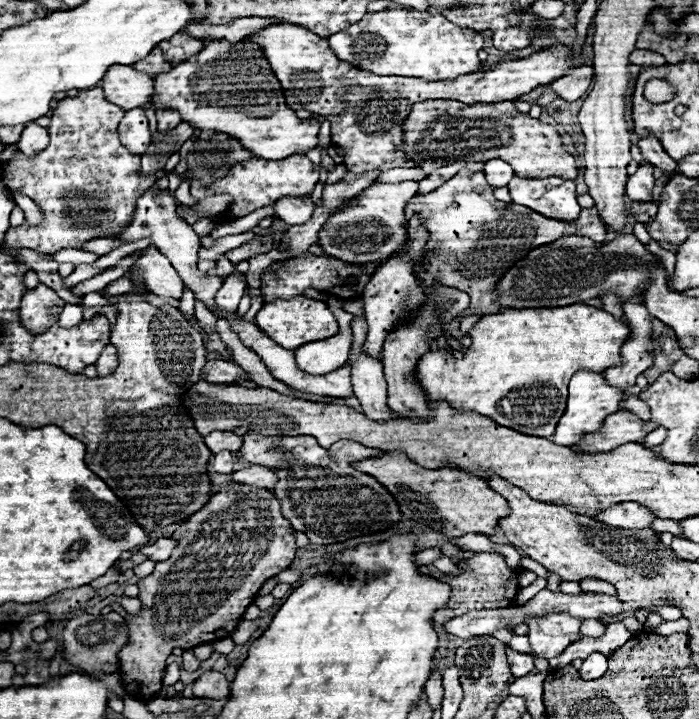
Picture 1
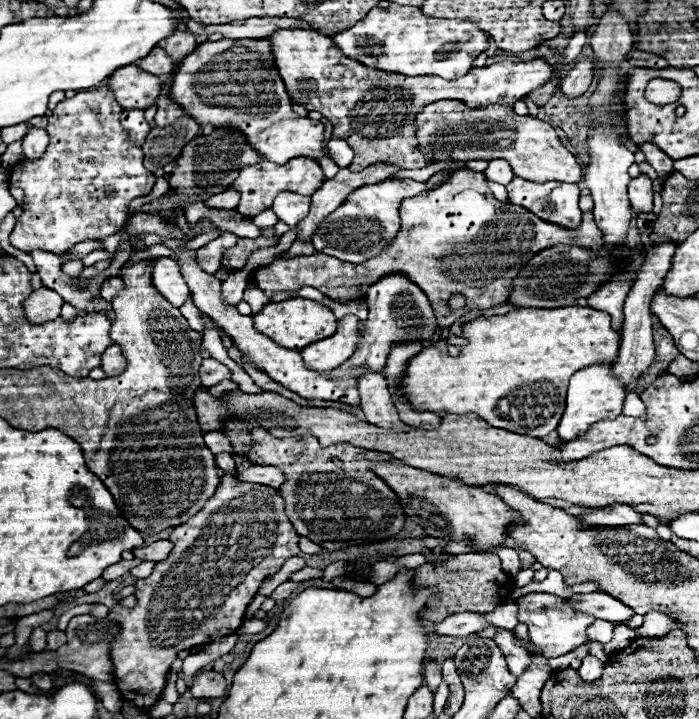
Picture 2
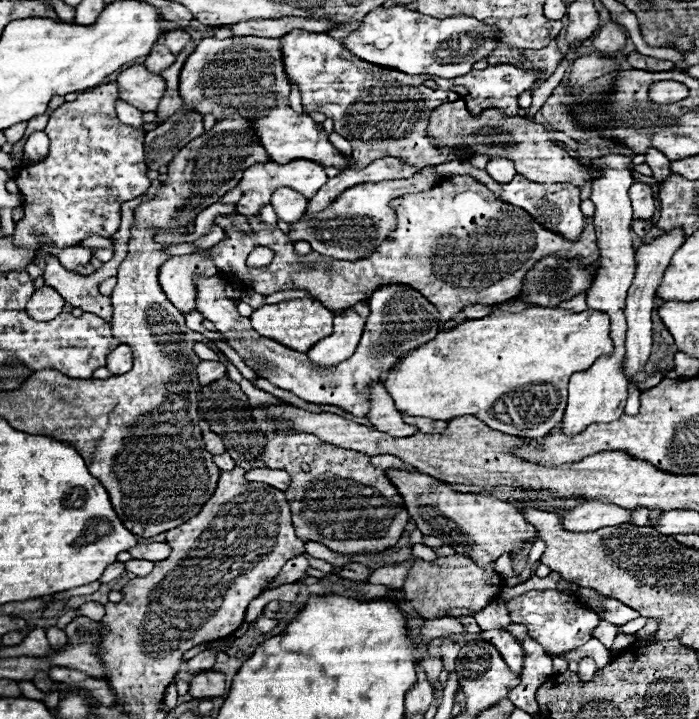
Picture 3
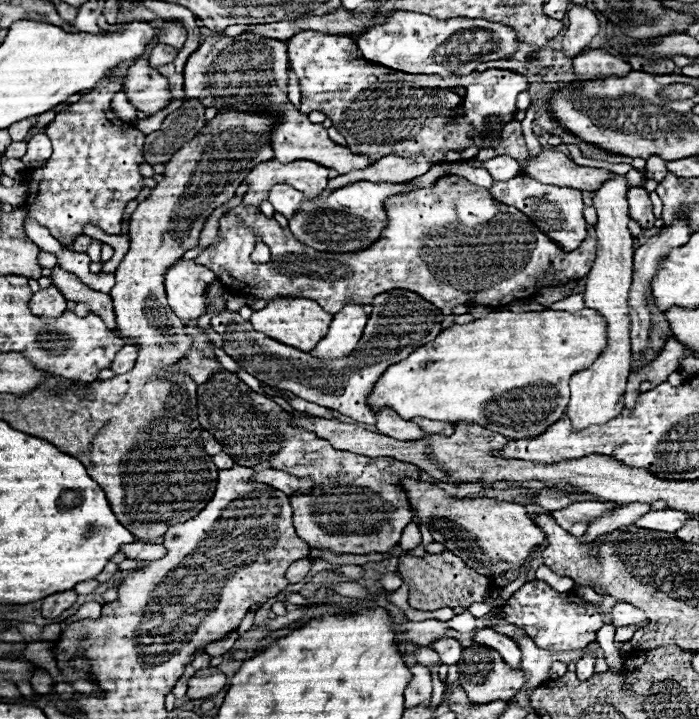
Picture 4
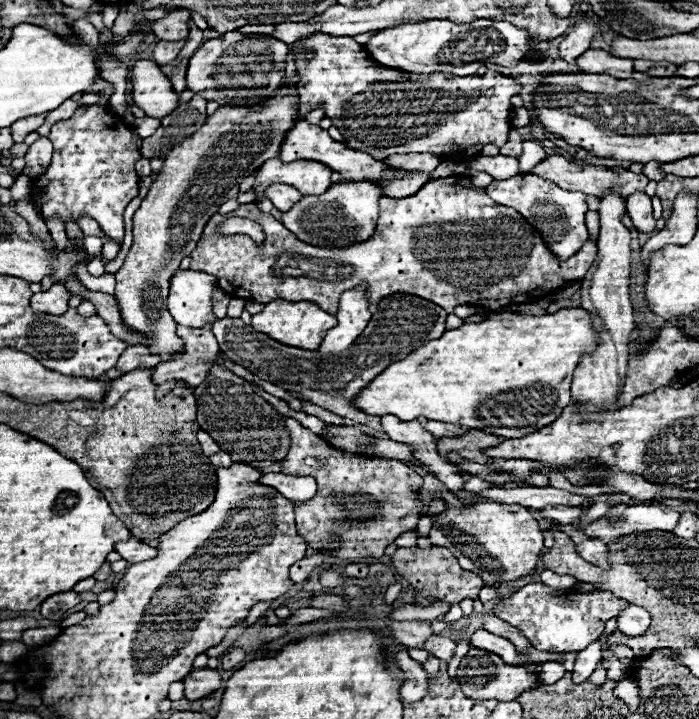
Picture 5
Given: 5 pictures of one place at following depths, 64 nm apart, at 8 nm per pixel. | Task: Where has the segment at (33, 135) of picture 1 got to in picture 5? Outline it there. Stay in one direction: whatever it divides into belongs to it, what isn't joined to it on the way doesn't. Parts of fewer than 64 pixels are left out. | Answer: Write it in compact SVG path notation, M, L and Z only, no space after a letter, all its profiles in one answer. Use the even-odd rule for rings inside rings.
M40 136L26 152L24 160L26 160L26 168L24 174L28 178L36 178L40 174L44 174L44 170L50 166L50 158L52 158L52 142L46 136Z

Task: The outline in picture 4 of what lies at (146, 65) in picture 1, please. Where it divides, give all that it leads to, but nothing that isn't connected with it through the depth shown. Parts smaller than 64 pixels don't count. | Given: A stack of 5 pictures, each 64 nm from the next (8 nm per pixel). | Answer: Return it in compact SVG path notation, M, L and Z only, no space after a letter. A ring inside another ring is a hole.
M156 44L154 50L152 50L152 54L150 54L150 58L148 58L148 62L150 62L152 68L160 68L164 64L170 64L176 58L176 54L178 54L178 50L174 50L172 46L168 46L168 44Z

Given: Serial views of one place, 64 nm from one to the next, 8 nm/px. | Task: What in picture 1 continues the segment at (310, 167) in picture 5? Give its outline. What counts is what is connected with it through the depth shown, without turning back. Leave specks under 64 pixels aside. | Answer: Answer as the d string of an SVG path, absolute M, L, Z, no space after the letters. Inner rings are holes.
M292 154L284 160L262 160L262 158L250 158L248 162L238 162L228 170L224 178L216 178L212 184L204 184L200 178L190 180L190 194L194 200L202 200L206 196L216 196L216 194L228 194L234 198L234 202L228 206L228 216L230 218L242 218L256 208L274 204L282 196L304 196L314 190L320 178L320 168L312 164L306 154Z

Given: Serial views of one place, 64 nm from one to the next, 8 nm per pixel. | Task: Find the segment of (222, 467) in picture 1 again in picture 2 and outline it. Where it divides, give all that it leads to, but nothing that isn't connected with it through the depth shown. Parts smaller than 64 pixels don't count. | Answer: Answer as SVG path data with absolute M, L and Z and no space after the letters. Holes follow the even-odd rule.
M230 452L216 454L216 466L218 466L220 474L226 474L226 472L234 472L236 470L236 464L234 464L234 458L232 458Z

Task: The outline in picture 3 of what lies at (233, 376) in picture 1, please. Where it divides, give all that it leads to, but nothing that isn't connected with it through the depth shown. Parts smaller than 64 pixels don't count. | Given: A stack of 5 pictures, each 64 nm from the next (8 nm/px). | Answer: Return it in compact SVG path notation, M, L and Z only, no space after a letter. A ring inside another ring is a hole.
M200 360L200 364L196 366L196 370L198 370L200 386L208 386L208 382L214 382L218 378L224 378L227 373L224 364L212 362L212 360Z

